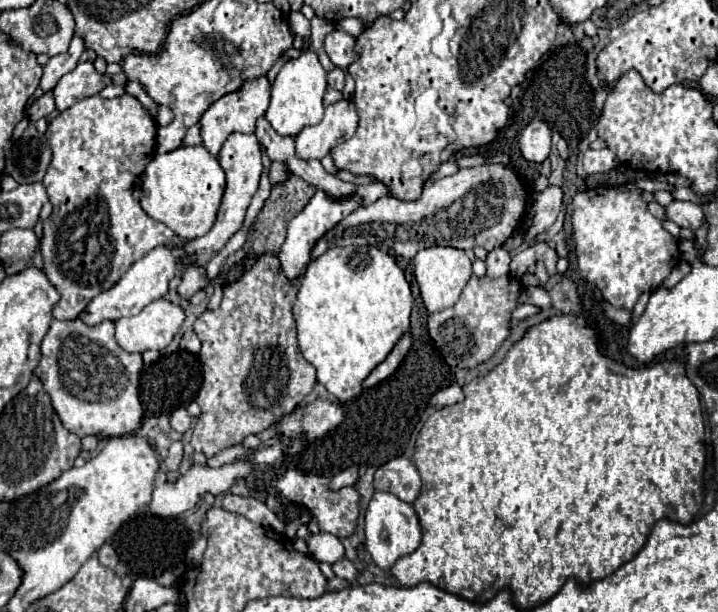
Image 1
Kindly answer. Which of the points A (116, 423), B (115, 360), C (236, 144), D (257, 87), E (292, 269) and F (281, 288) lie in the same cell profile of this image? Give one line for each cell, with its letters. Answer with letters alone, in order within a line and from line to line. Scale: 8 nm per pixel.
A B
C
D
E
F

